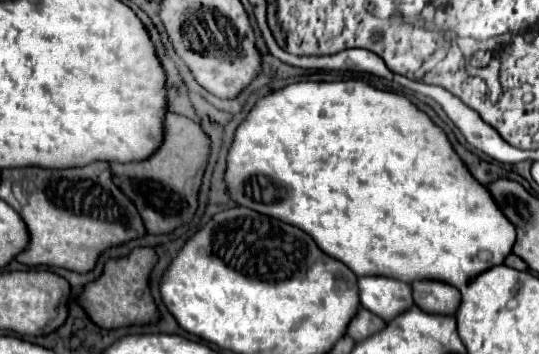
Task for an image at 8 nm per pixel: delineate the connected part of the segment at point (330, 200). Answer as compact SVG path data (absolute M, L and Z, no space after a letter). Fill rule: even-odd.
M347 80L347 82L297 82L283 90L273 92L267 98L261 98L257 106L249 112L247 120L237 128L235 140L229 150L227 158L227 172L225 180L229 184L229 192L239 206L251 208L255 212L279 218L291 226L299 226L319 244L325 254L347 264L357 276L379 274L387 278L399 278L401 282L415 282L415 278L439 278L441 282L451 282L451 286L459 288L467 278L475 278L475 274L489 270L491 266L499 266L505 258L513 252L515 244L515 226L507 222L501 214L499 206L491 198L487 186L477 182L465 162L453 150L447 134L425 114L421 112L411 100L405 96L375 90L361 80Z

